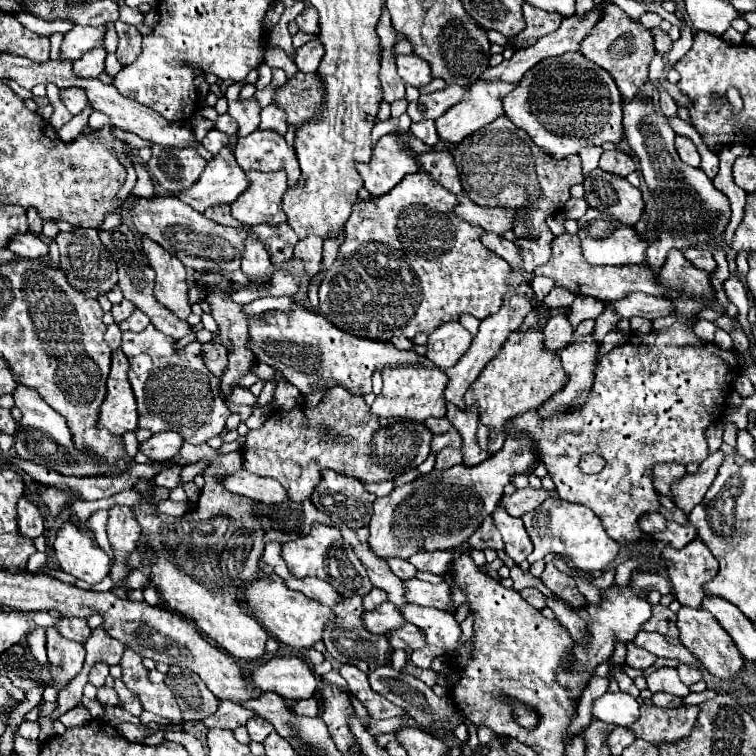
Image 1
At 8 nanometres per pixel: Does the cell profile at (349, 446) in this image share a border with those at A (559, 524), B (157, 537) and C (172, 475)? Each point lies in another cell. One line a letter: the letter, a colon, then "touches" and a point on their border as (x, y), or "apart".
A: apart
B: touches (242, 458)
C: apart

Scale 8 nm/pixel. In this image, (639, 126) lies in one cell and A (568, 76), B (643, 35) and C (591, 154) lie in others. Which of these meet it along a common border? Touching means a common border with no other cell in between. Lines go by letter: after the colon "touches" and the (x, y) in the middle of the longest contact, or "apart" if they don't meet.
A: touches (622, 120)
B: touches (633, 97)
C: apart

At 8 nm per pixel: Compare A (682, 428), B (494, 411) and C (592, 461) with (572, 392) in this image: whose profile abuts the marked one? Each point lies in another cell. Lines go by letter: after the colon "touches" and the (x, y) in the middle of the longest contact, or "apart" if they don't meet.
A: touches (573, 407)
B: touches (564, 384)
C: apart

